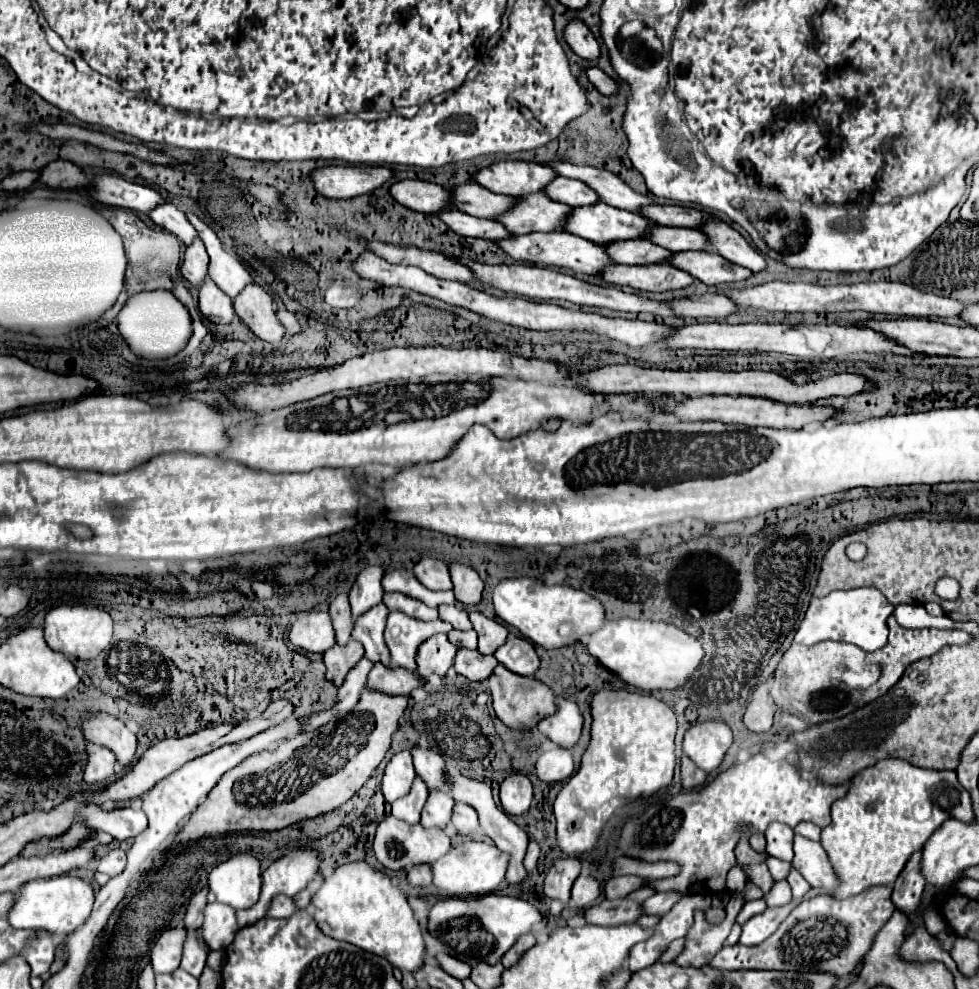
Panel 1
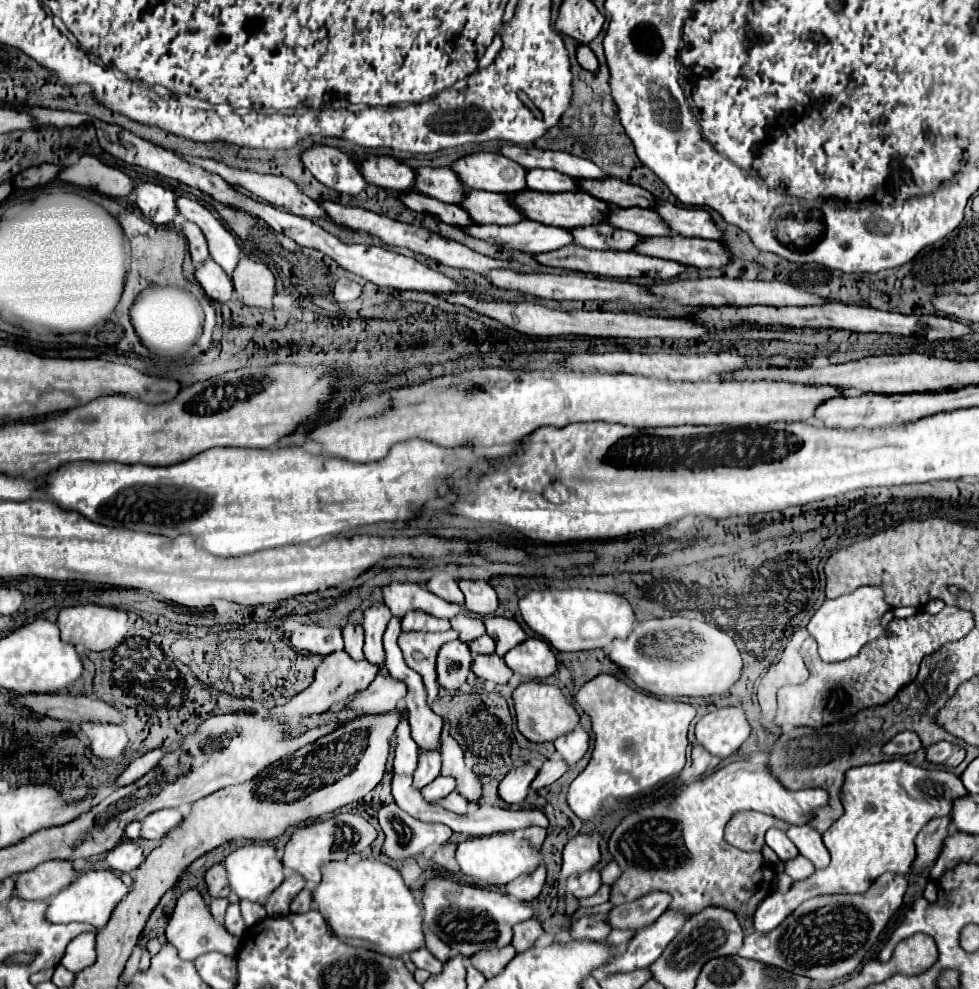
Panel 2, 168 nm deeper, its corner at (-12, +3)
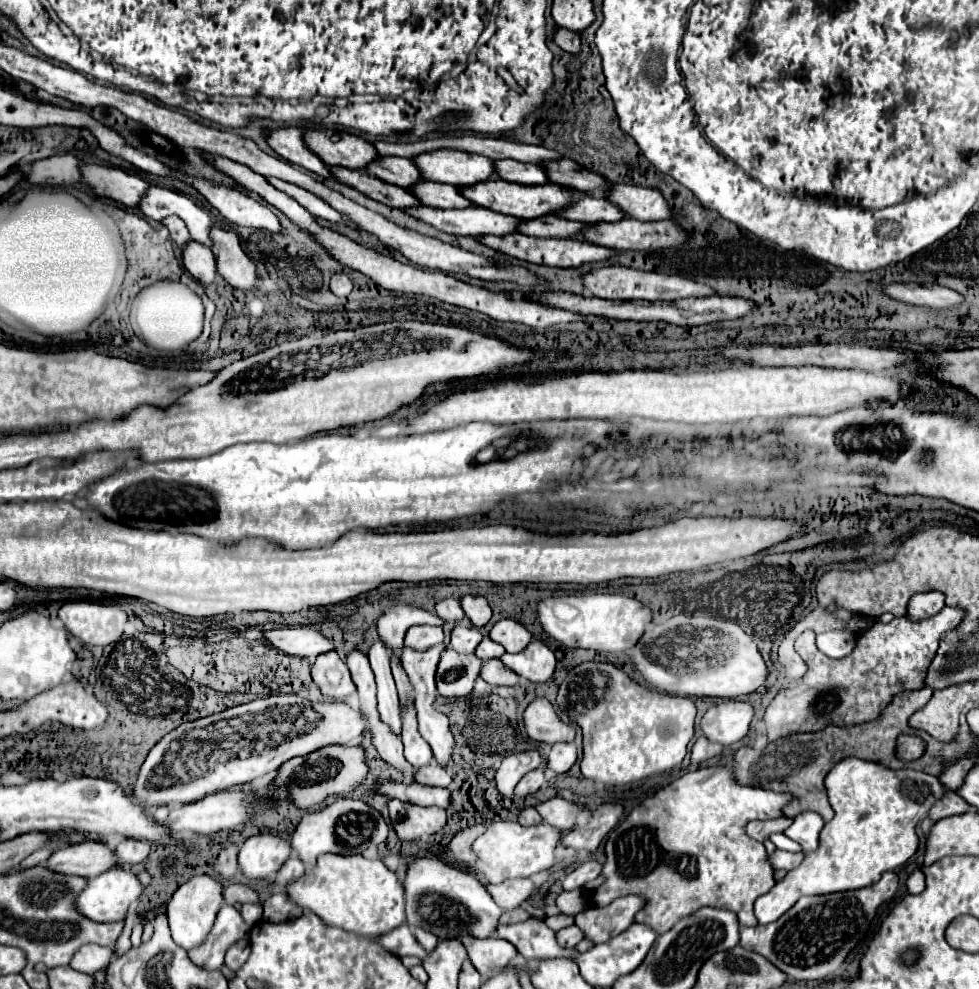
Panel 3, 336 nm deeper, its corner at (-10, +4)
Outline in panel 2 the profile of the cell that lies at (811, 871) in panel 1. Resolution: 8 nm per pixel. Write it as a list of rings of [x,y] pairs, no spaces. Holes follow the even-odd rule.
[[[791,825],[787,831],[789,839],[797,845],[799,853],[805,855],[815,867],[827,867],[829,851],[821,841],[821,833],[811,825]]]

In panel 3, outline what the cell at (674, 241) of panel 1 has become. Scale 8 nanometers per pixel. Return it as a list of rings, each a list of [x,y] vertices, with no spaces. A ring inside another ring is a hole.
[[[585,194],[577,200],[577,206],[573,206],[573,210],[565,210],[565,214],[561,214],[561,218],[597,224],[597,222],[619,222],[629,216],[619,206],[609,202],[607,198]]]

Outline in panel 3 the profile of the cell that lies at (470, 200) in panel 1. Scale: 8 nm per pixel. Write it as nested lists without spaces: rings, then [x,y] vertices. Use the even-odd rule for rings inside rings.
[[[385,156],[381,158],[381,162],[377,162],[377,166],[369,166],[367,172],[371,176],[377,176],[383,182],[391,182],[405,190],[425,180],[413,160],[399,158],[399,156]]]

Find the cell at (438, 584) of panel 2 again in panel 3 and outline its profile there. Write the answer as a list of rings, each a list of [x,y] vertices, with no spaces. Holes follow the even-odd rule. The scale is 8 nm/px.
[[[443,598],[443,600],[439,600],[437,606],[435,606],[435,612],[445,622],[459,622],[465,616],[463,608],[459,604],[459,598]]]

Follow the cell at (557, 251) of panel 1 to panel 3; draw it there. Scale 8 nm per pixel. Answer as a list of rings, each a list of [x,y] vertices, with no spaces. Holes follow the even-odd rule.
[[[417,206],[417,210],[405,210],[415,218],[435,226],[441,232],[449,232],[455,236],[507,236],[519,230],[521,220],[505,214],[497,214],[493,210],[437,210],[431,206]]]

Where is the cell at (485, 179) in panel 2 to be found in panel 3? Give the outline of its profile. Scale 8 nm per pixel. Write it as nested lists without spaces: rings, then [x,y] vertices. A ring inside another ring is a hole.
[[[451,148],[425,152],[413,162],[425,170],[425,180],[453,186],[475,186],[491,180],[495,174],[495,162],[491,162],[491,158]]]

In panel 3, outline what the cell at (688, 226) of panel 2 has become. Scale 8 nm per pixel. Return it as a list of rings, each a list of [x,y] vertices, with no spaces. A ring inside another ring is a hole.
[[[615,184],[613,194],[603,194],[603,196],[613,204],[621,206],[621,210],[625,210],[631,218],[641,222],[659,222],[675,218],[673,210],[667,206],[661,192],[653,188]]]

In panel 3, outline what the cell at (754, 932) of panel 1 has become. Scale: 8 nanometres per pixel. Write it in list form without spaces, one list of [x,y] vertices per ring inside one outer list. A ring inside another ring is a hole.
[[[847,758],[839,762],[825,778],[825,788],[829,794],[829,802],[835,810],[835,816],[831,822],[827,822],[819,836],[819,850],[813,854],[805,854],[805,862],[793,872],[787,872],[787,876],[777,882],[767,894],[759,896],[755,900],[755,916],[759,924],[771,924],[773,920],[779,920],[801,896],[809,894],[831,894],[831,892],[843,892],[843,890],[857,890],[871,886],[879,882],[881,874],[887,870],[895,870],[903,866],[919,848],[919,838],[915,832],[915,826],[925,814],[931,810],[931,806],[943,798],[947,788],[937,776],[901,768],[891,770],[877,762],[867,762],[859,758]]]

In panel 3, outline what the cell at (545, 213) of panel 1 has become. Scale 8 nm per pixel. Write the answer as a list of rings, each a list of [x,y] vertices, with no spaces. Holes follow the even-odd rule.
[[[425,182],[425,186],[419,186],[411,190],[413,194],[417,194],[417,198],[421,198],[421,202],[425,206],[433,206],[433,208],[471,208],[477,206],[471,200],[467,200],[461,190],[457,186],[451,184],[439,184],[439,182]]]

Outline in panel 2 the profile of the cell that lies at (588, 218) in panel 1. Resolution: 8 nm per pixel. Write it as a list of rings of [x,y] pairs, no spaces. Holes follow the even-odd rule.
[[[531,189],[511,193],[515,195],[515,201],[519,205],[519,211],[527,215],[531,221],[539,221],[543,225],[553,225],[553,227],[563,227],[563,229],[573,229],[573,227],[585,227],[585,225],[595,225],[603,223],[609,205],[603,203],[601,199],[595,199],[593,195],[587,195],[583,191],[565,191],[563,195],[551,195],[551,193],[535,193]]]

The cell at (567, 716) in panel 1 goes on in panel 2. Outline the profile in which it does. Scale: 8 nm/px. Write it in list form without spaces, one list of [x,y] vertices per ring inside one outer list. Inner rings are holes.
[[[577,727],[575,731],[555,739],[555,749],[557,753],[561,753],[567,765],[575,765],[589,749],[589,735],[581,727]]]

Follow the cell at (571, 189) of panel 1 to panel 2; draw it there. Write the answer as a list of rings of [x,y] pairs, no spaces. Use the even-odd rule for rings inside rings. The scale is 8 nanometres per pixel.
[[[529,169],[527,171],[527,189],[547,191],[547,193],[579,191],[573,177],[563,175],[559,171],[545,171],[545,169]]]

